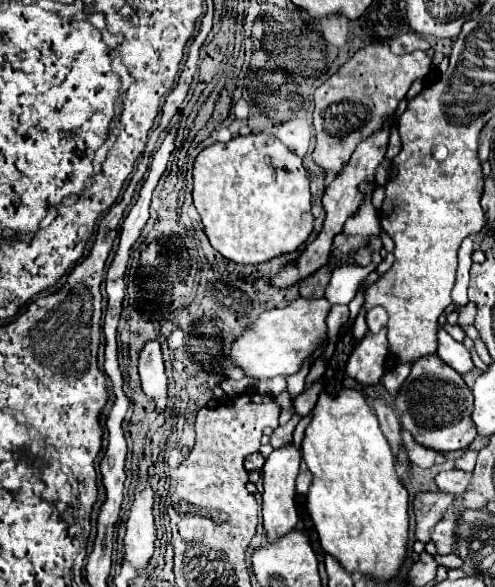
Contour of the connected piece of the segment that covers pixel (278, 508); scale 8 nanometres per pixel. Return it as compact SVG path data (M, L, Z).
M286 445L282 449L274 449L262 467L264 473L264 527L268 531L268 539L274 541L298 525L298 511L296 511L296 477L300 471L300 451L294 445Z

